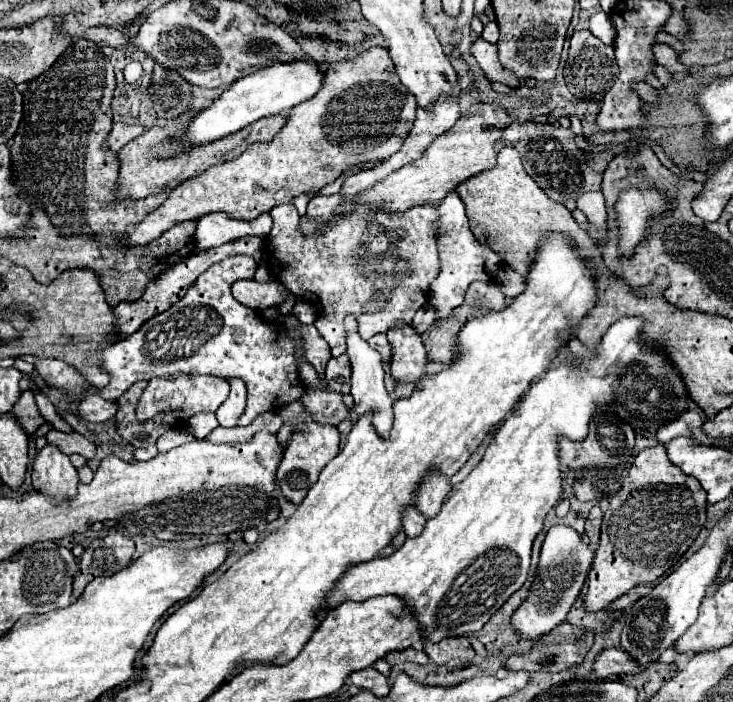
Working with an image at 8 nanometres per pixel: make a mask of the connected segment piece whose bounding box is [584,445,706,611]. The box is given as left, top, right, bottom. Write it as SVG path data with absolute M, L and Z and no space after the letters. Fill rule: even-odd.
M656 445L652 449L642 449L632 465L626 481L622 483L622 489L614 493L608 501L608 511L602 519L602 535L600 545L594 555L594 563L588 573L588 591L584 597L588 611L600 611L608 607L614 599L624 595L628 589L632 589L638 583L654 583L662 575L666 575L672 567L676 567L686 553L686 549L692 545L696 535L706 523L706 493L702 491L702 485L698 479L684 475L670 459L664 449L664 445Z

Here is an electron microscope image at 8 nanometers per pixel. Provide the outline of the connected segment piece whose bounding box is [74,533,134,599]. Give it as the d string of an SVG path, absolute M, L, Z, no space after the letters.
M122 533L96 539L80 557L80 571L74 577L74 599L94 577L108 577L124 569L134 555L134 541Z

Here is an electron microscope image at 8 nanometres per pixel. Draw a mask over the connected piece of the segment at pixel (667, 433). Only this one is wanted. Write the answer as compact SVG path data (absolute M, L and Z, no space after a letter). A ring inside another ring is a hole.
M678 419L678 421L674 421L674 423L668 423L668 425L664 425L662 429L658 429L658 441L664 443L664 445L670 443L672 439L676 439L676 437L692 439L692 433L690 433L688 425L686 425L682 419Z

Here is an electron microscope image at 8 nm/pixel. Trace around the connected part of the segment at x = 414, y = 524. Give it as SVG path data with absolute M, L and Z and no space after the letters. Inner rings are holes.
M406 505L402 509L402 527L404 527L404 531L406 531L408 537L420 535L424 523L426 523L426 517L414 505Z

